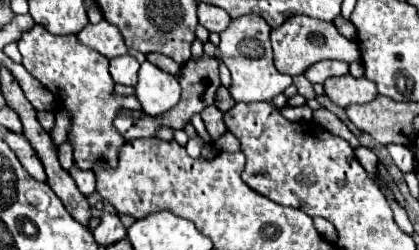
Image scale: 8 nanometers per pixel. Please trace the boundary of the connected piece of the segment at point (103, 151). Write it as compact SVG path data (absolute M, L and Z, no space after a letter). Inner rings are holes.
M34 25L24 31L18 49L24 57L22 65L34 75L46 89L50 89L62 109L70 111L72 127L68 131L68 141L74 145L74 163L80 169L92 169L92 163L98 157L104 157L110 165L116 165L118 151L124 145L124 139L112 127L112 119L120 107L140 109L136 95L116 97L114 81L108 73L108 59L98 51L84 47L74 35L54 35L42 25Z

